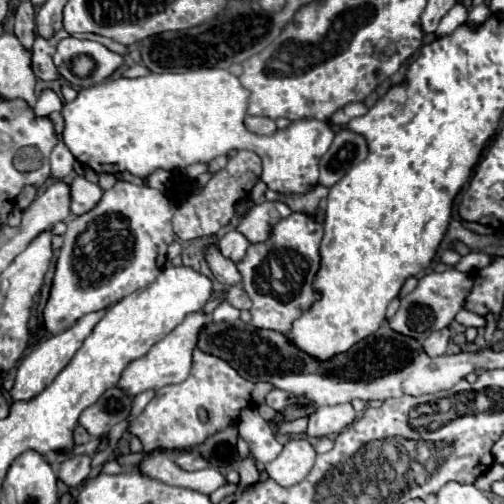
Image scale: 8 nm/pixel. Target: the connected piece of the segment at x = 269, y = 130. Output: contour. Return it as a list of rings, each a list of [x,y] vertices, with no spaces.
[[[246,117],[246,129],[258,135],[272,135],[276,131],[276,123],[268,117]]]

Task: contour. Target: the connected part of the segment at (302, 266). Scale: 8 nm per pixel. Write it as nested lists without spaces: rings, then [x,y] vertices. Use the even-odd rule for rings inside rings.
[[[292,213],[288,219],[282,219],[270,239],[264,243],[256,243],[248,247],[246,257],[238,263],[242,273],[242,283],[252,299],[252,325],[258,329],[272,329],[280,333],[288,333],[292,321],[298,319],[310,305],[316,301],[316,293],[312,289],[312,279],[320,267],[318,245],[322,239],[322,225],[316,223],[310,215]],[[272,291],[272,293],[260,293]],[[276,291],[284,291],[284,301],[276,297]]]

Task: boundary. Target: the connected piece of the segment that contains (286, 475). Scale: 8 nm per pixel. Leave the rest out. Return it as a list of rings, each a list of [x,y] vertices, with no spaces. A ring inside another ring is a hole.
[[[290,439],[282,453],[266,463],[266,473],[282,487],[292,487],[302,481],[312,469],[316,451],[308,439]]]

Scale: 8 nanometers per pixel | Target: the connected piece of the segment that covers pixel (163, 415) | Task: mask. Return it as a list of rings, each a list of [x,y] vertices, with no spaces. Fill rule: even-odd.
[[[196,349],[190,377],[178,385],[166,385],[158,389],[156,397],[144,407],[144,411],[128,423],[128,433],[136,435],[142,441],[146,453],[152,453],[156,449],[178,451],[196,447],[206,437],[236,423],[238,413],[244,407],[252,405],[252,387],[254,383],[242,379],[232,365],[228,365],[220,357]],[[200,409],[208,413],[206,423],[198,417]]]

